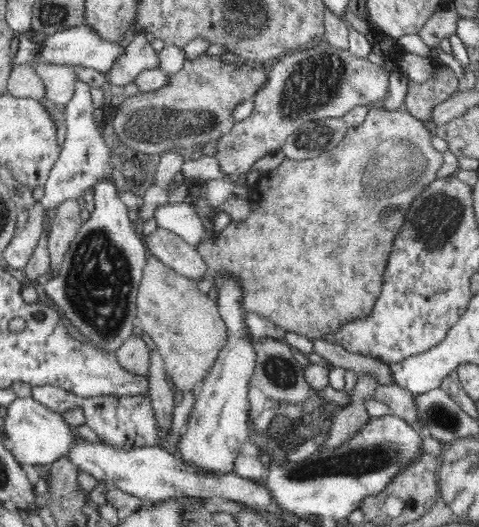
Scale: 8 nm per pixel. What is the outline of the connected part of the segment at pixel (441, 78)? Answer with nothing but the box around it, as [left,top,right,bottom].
[403,63,459,120]

